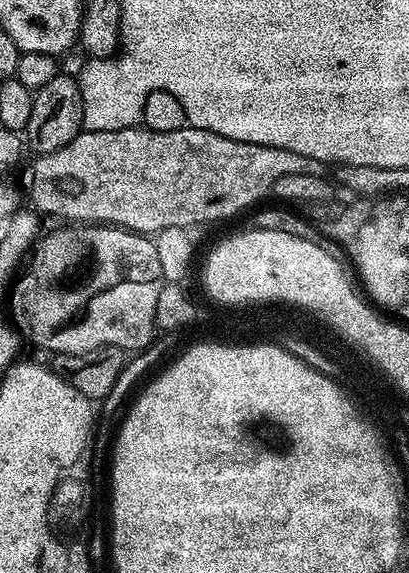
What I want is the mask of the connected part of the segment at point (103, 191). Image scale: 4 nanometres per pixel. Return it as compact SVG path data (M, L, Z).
M192 125L180 128L176 132L156 132L138 126L129 126L123 130L109 130L108 132L96 132L95 130L83 129L64 148L60 148L51 154L40 154L33 159L35 162L30 166L30 198L34 201L37 211L48 214L56 214L64 218L76 218L80 224L109 224L112 227L122 227L124 230L133 230L136 234L147 236L157 235L159 230L172 228L173 226L185 226L194 228L197 222L214 222L217 218L230 218L233 214L241 212L245 206L257 207L265 194L269 195L273 191L276 180L280 176L323 176L328 170L327 163L320 160L312 160L308 156L300 156L300 152L288 152L288 148L272 148L264 144L248 144L247 142L237 142L228 140L228 136L220 136L211 130L201 130Z

